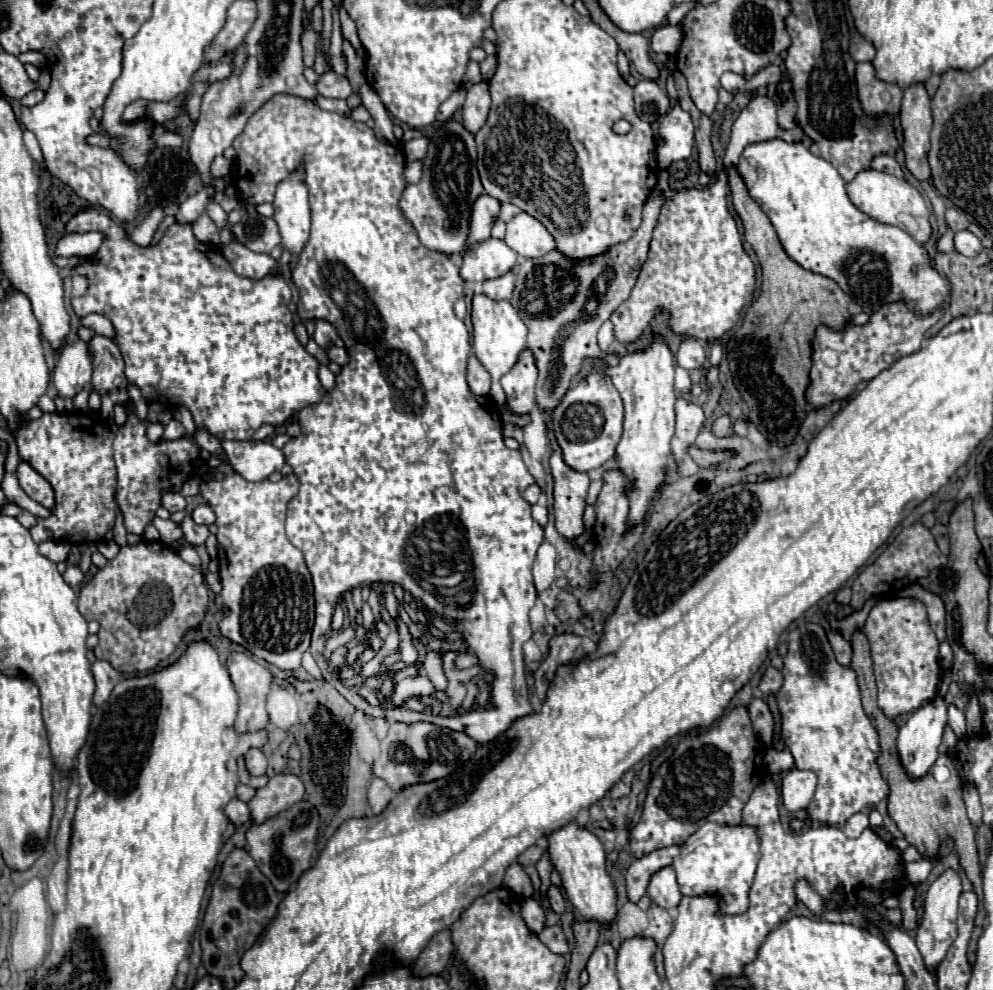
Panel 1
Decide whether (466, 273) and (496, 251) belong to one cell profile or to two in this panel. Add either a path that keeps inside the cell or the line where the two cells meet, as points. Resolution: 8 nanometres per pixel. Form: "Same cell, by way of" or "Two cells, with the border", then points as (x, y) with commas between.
Same cell, by way of (485, 254)

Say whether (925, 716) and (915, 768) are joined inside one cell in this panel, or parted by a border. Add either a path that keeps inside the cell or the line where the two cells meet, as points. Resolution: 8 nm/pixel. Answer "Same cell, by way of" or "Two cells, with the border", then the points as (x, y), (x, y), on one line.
Same cell, by way of (917, 765)

